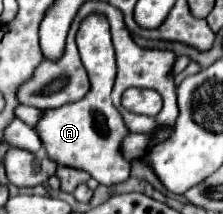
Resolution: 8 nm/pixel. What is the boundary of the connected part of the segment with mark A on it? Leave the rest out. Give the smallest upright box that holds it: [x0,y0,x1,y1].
[34,16,130,186]

